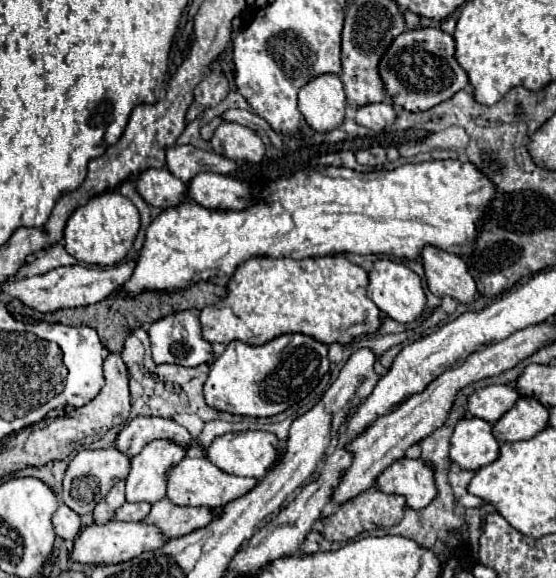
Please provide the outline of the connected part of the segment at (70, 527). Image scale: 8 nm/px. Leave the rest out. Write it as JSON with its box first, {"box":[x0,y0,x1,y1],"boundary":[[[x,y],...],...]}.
{"box":[52,504,80,540],"boundary":[[[60,504],[52,516],[52,526],[60,538],[72,540],[80,532],[80,516],[74,514],[68,506]]]}

